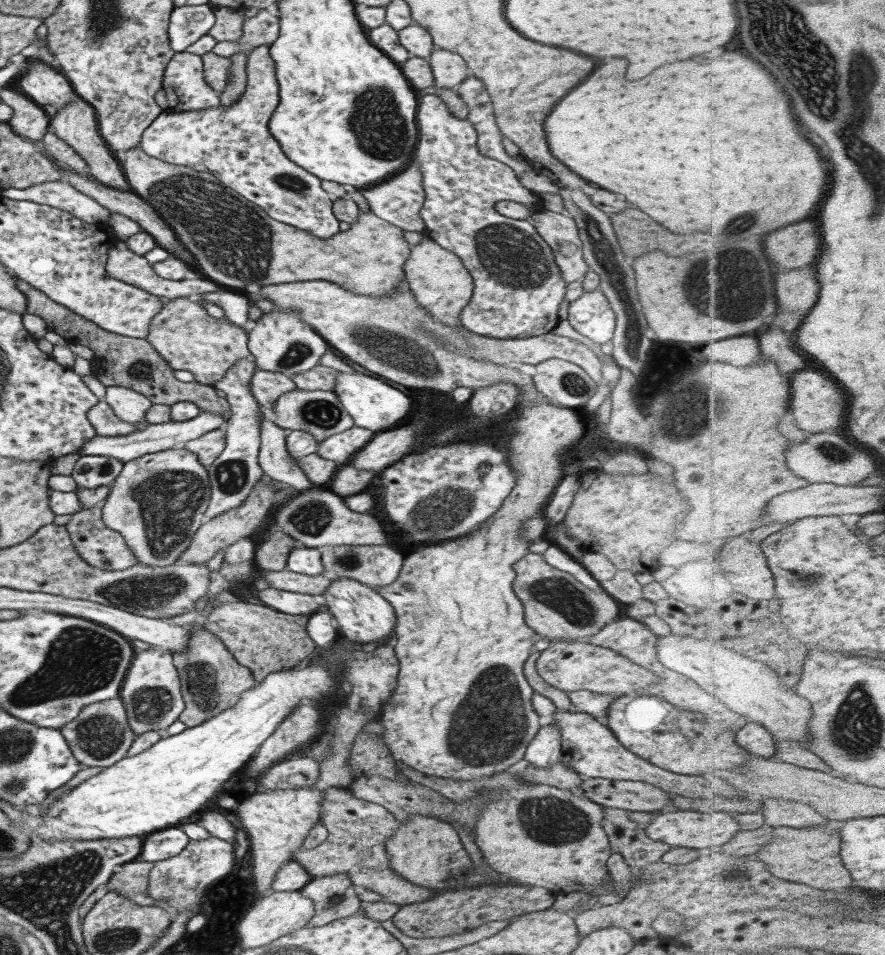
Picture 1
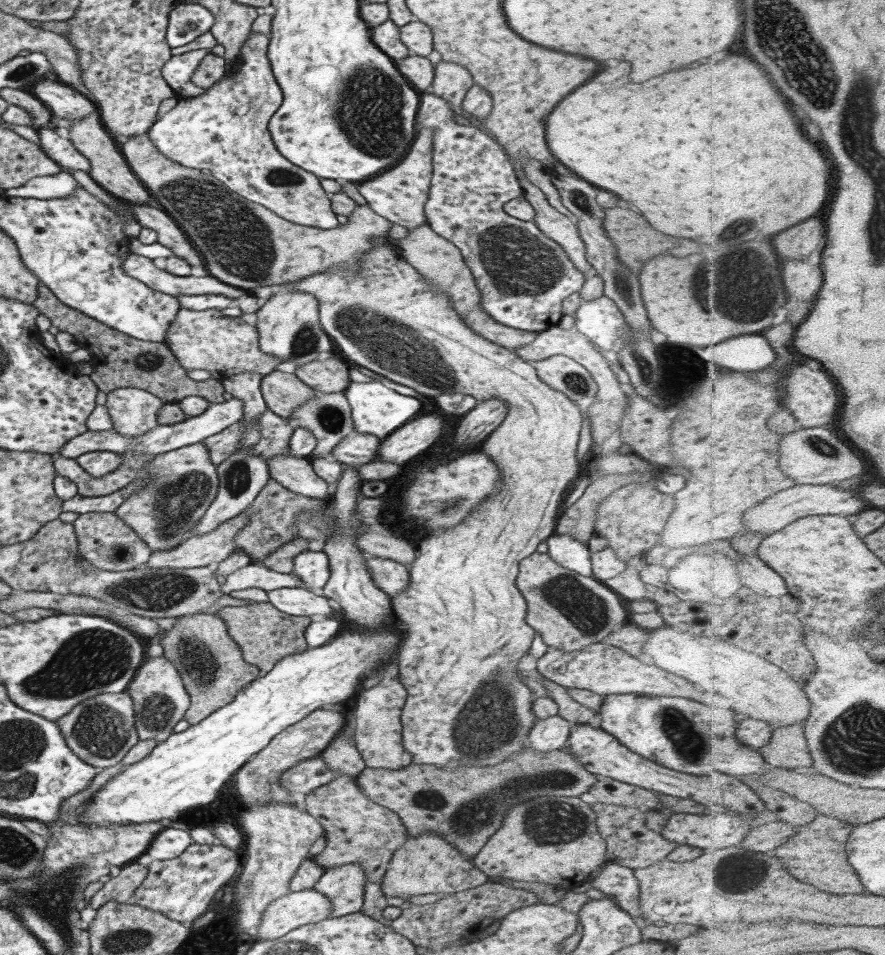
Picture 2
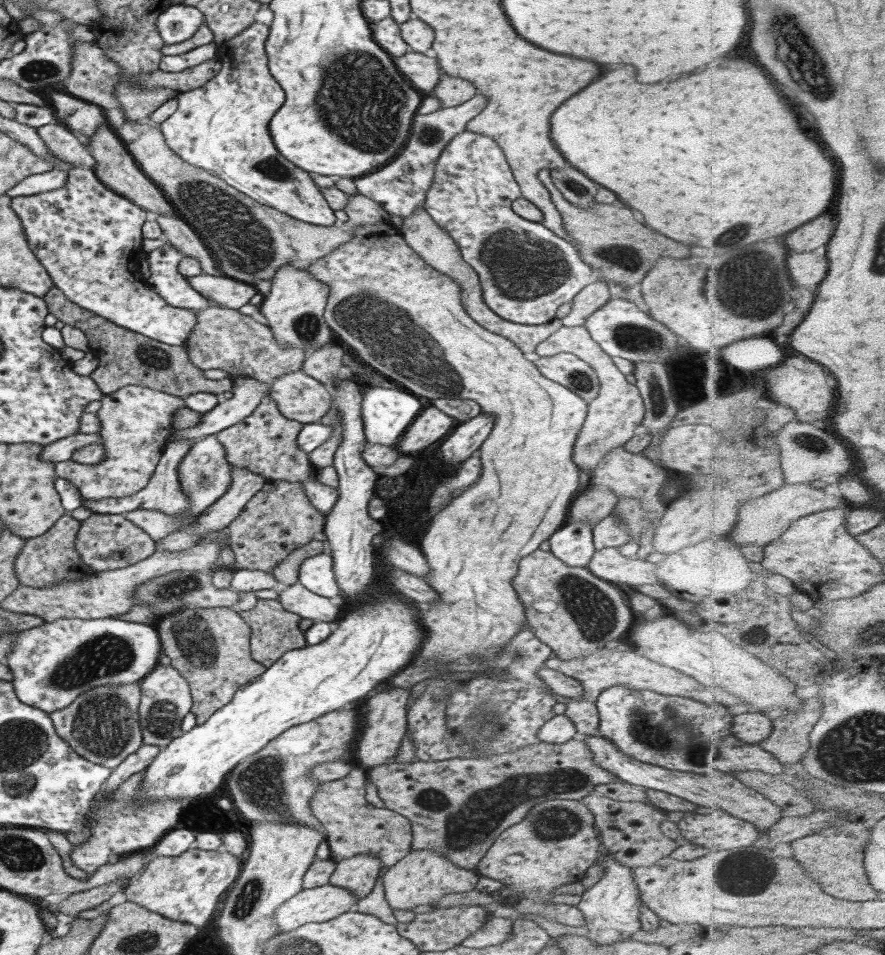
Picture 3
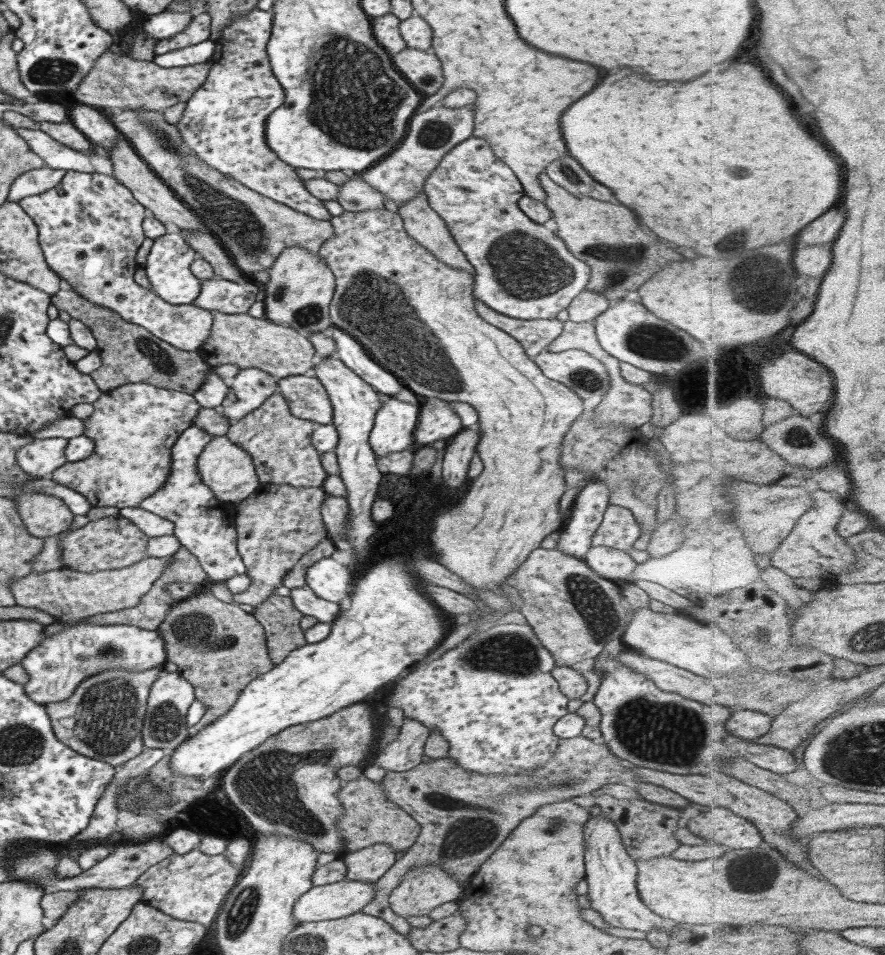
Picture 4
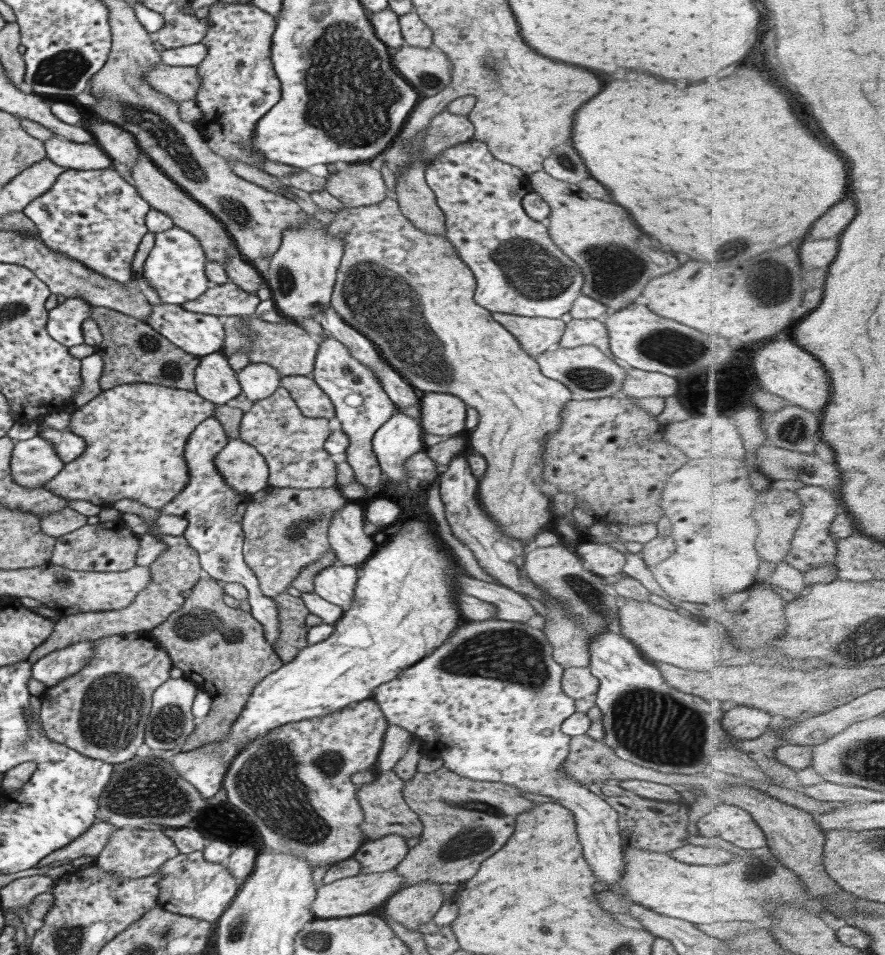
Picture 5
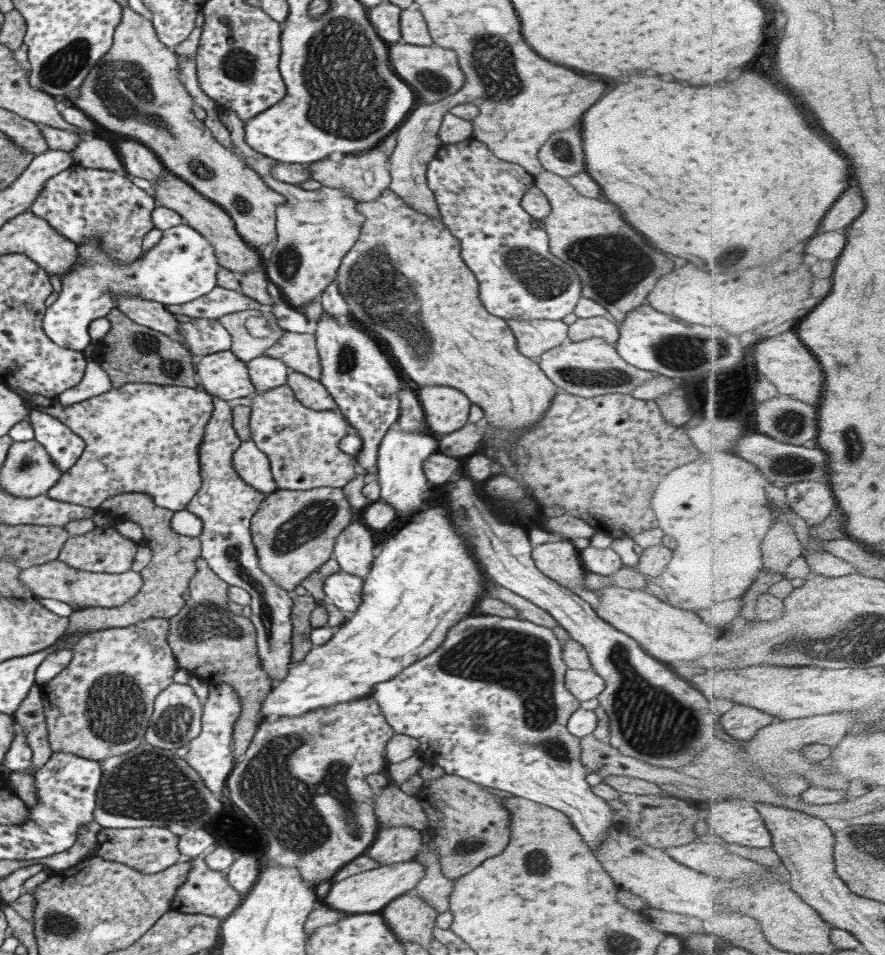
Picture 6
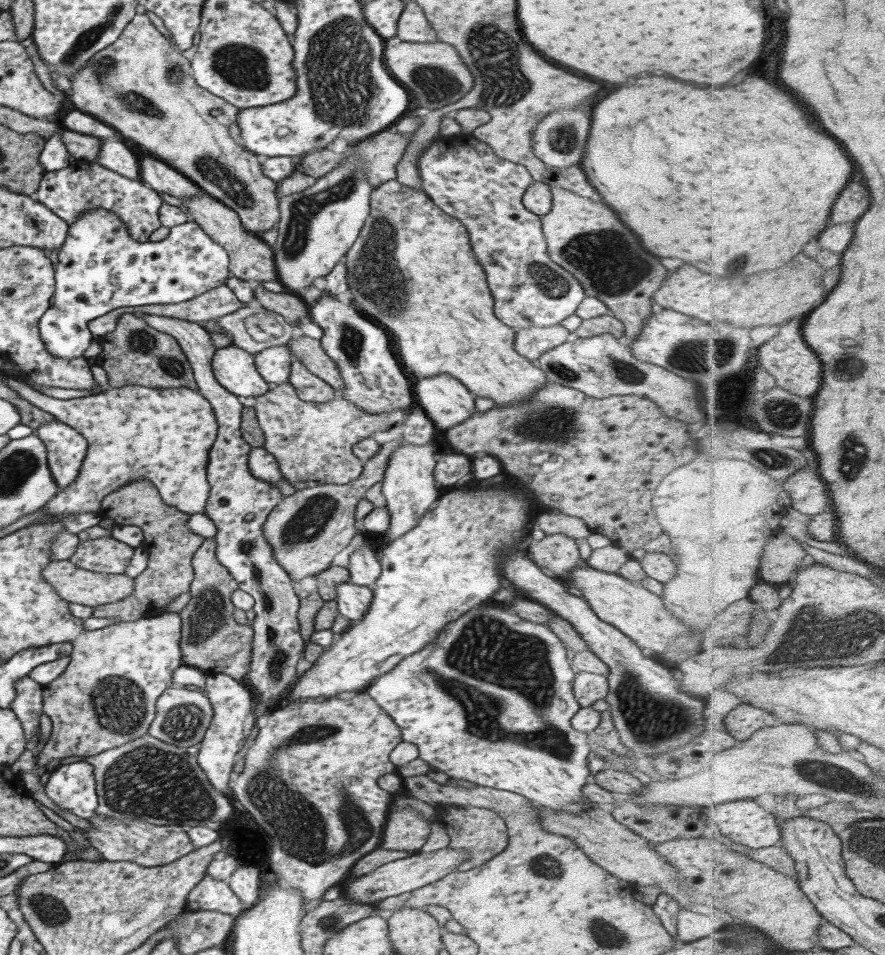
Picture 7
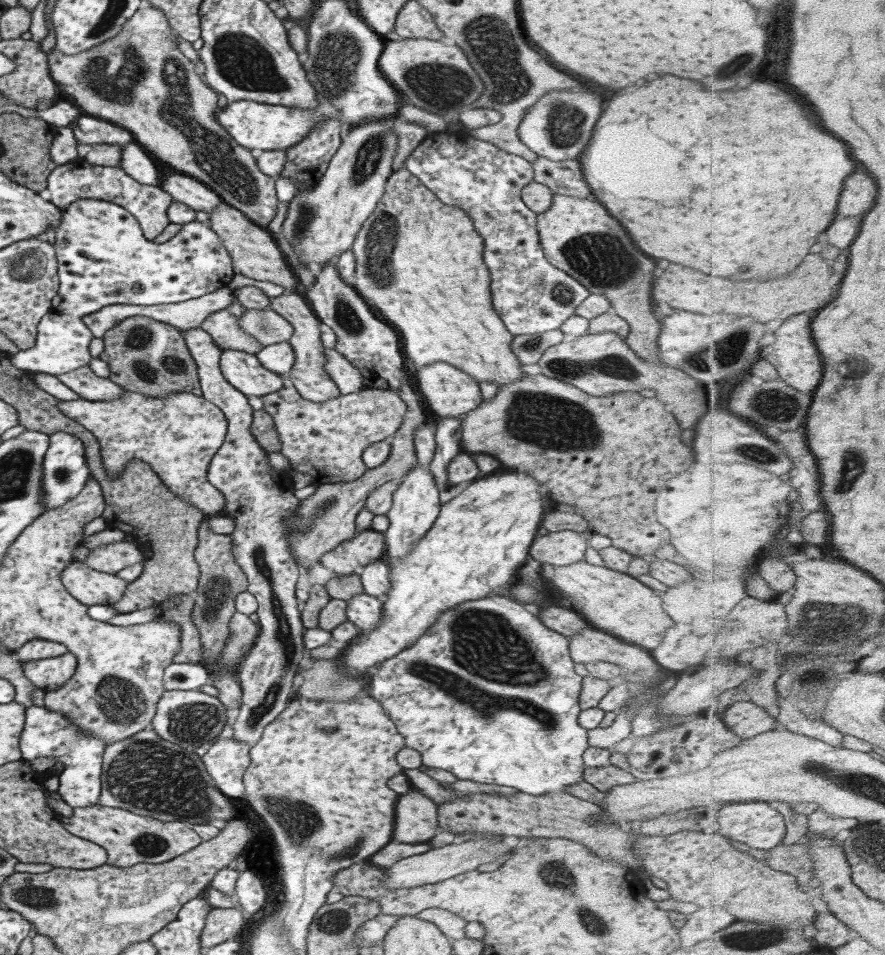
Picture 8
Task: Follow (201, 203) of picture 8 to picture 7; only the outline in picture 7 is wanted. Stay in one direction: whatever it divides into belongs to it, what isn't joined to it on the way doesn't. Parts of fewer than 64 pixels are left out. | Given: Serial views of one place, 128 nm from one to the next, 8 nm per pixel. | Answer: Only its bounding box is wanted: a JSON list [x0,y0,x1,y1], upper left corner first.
[138,156,202,199]

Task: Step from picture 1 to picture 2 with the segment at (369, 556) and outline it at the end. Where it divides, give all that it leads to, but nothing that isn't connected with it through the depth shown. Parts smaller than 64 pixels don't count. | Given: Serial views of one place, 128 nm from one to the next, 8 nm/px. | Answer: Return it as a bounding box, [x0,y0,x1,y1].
[364,557,410,598]

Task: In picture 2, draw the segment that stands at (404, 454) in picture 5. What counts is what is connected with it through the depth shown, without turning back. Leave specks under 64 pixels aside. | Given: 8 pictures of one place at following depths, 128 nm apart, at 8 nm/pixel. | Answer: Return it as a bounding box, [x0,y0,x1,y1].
[344,381,420,441]

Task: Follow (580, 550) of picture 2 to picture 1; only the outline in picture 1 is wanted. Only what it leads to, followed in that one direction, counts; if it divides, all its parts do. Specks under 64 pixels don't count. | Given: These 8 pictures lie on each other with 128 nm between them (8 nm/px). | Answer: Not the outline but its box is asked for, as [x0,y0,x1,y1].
[542,543,603,592]

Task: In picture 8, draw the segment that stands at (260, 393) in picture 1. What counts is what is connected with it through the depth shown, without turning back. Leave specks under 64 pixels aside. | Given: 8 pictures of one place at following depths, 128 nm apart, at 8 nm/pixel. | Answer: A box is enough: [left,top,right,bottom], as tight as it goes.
[270,292,341,402]

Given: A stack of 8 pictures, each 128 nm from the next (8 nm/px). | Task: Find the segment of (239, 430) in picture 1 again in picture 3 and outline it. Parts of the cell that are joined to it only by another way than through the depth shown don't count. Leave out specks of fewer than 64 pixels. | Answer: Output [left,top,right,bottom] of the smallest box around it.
[156,466,267,552]

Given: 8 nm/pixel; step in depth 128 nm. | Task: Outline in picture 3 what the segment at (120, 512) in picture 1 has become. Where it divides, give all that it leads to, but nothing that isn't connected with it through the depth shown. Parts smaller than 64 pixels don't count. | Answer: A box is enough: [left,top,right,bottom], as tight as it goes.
[122,435,233,542]

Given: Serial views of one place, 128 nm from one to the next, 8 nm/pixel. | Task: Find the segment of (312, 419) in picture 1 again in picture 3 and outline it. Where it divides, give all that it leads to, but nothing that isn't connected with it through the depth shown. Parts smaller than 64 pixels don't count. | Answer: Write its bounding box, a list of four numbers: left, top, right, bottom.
[309,398,341,468]

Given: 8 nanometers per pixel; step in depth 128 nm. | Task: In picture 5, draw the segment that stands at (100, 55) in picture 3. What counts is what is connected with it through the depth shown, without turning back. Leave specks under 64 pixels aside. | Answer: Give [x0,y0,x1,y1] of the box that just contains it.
[140,63,200,104]

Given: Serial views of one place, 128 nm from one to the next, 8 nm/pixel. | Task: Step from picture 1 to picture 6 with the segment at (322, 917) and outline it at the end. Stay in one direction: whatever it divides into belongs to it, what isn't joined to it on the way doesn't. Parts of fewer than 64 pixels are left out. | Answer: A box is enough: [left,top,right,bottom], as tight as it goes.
[364,826,426,865]

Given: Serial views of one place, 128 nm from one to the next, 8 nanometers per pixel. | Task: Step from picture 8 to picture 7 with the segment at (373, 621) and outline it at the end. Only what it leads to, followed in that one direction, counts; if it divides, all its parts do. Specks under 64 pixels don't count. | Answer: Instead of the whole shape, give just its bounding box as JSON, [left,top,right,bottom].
[336,582,372,623]

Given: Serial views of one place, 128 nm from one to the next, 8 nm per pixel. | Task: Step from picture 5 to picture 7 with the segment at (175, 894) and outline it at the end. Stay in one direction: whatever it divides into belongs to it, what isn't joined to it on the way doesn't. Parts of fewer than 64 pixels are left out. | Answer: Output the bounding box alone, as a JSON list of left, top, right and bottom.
[184,874,245,919]

